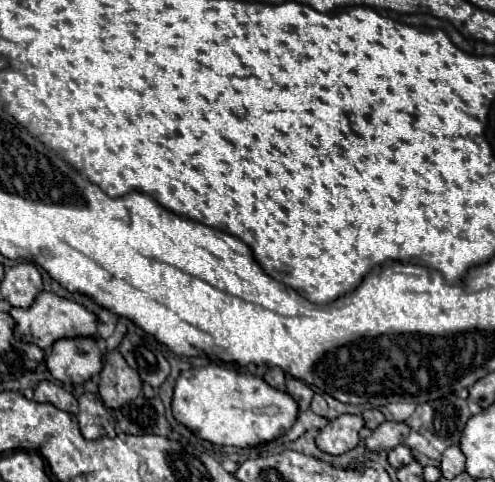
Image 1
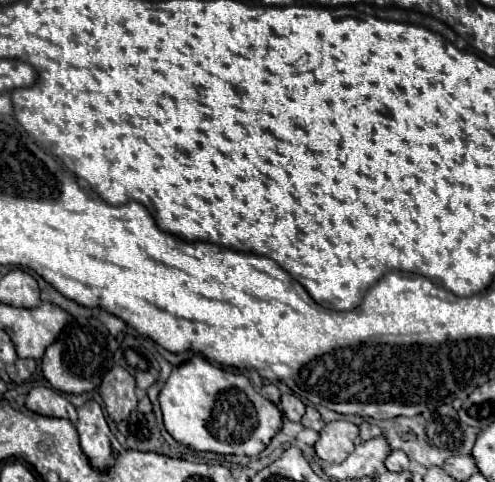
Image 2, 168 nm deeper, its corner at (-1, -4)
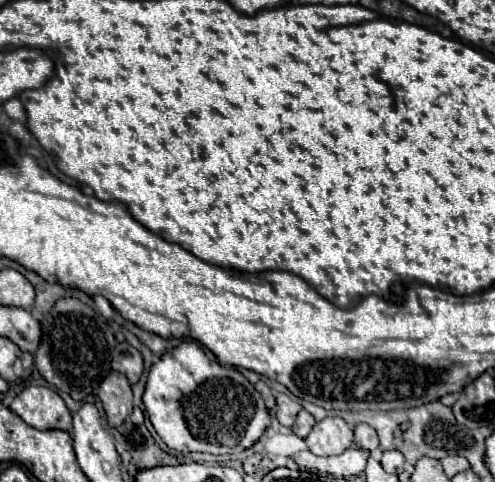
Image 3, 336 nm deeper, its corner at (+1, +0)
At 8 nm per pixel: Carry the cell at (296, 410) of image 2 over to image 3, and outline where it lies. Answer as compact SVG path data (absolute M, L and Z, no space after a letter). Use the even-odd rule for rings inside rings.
M277 394L277 420L283 426L293 426L299 410L301 410L299 402L291 400L287 394Z

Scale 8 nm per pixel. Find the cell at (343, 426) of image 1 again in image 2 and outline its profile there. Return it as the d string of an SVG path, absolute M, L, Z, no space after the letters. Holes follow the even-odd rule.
M347 420L327 422L325 428L319 432L319 440L315 442L315 452L323 462L339 464L353 452L357 436L359 428Z

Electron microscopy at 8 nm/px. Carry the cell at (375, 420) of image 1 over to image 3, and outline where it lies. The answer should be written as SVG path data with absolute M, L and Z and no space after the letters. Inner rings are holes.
M357 424L357 426L355 426L355 442L357 442L357 446L361 446L361 448L377 450L377 446L379 446L379 436L377 436L377 432L375 432L373 426L369 426L369 424Z

